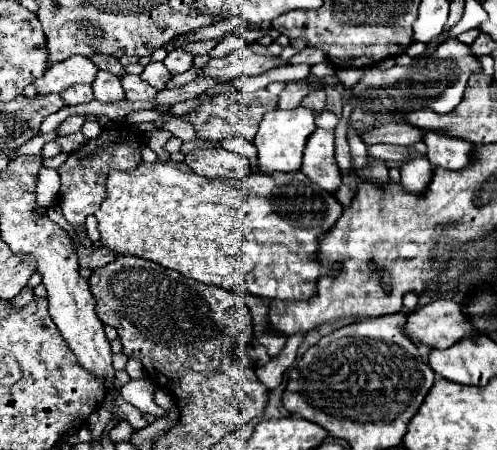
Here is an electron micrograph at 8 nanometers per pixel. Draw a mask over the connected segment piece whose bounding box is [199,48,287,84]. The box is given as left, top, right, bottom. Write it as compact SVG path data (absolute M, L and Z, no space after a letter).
M241 48L237 52L231 52L229 56L209 60L199 76L201 78L213 78L213 80L225 84L225 82L233 82L239 76L255 76L255 74L267 72L269 68L277 68L283 64L287 64L287 62L283 62L283 60L275 62L267 56L255 54L249 48Z

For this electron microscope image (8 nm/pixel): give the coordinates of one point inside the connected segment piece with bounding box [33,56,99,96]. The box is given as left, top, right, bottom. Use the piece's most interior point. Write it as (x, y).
(79, 70)

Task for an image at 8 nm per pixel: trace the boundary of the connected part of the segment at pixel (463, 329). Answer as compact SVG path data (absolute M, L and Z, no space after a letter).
M435 300L419 310L407 310L403 332L411 342L419 342L429 350L449 348L459 338L471 334L471 326L459 308L457 302Z

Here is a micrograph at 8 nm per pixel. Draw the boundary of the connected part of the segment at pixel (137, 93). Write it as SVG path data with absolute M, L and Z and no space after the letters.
M123 74L121 82L127 100L153 100L157 94L153 86L147 86L147 82L143 82L143 78L135 74Z

